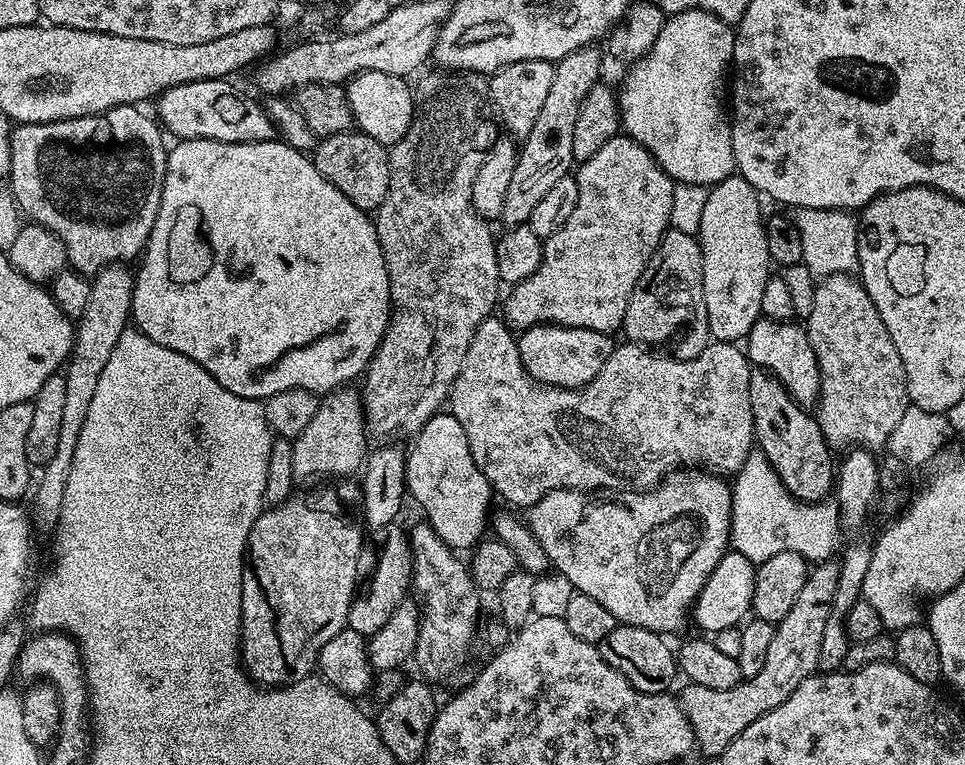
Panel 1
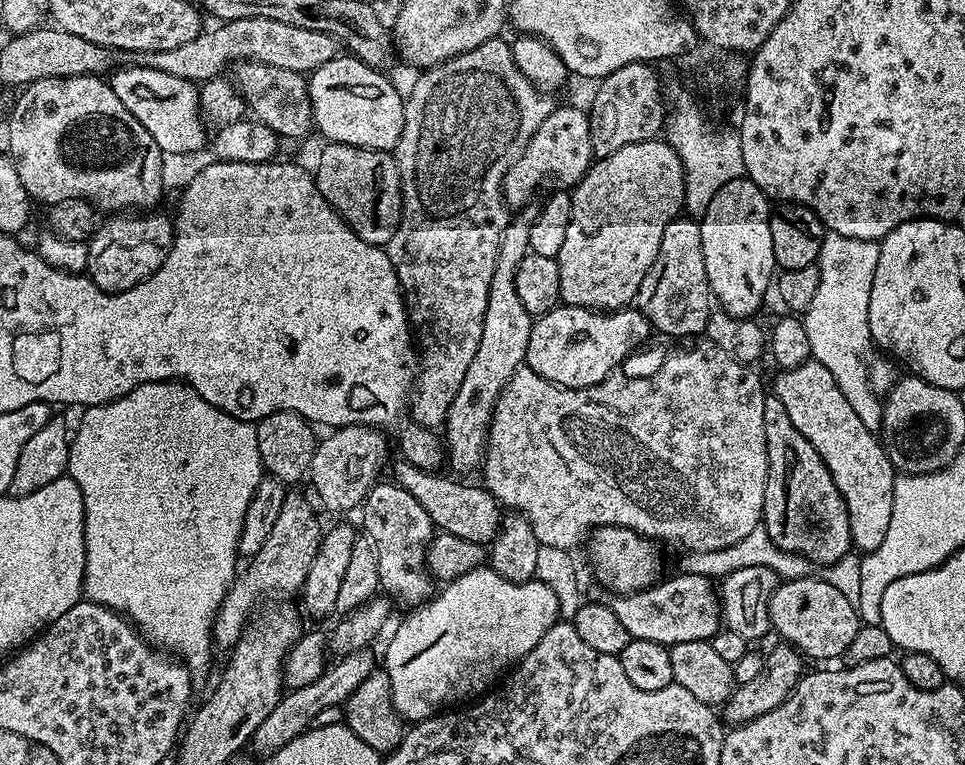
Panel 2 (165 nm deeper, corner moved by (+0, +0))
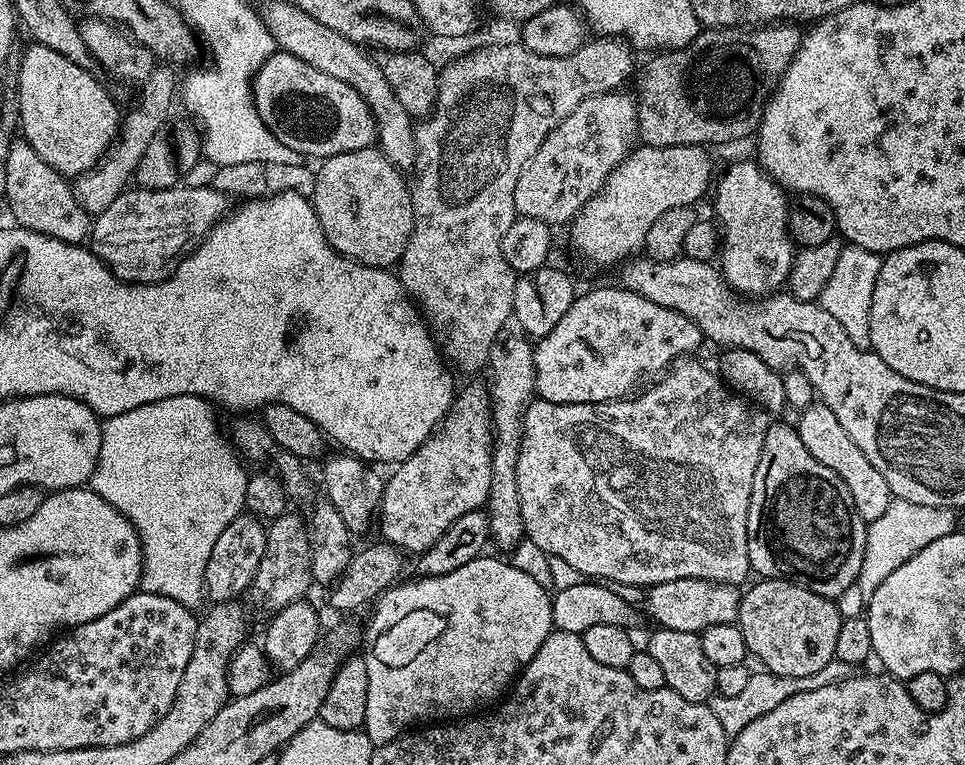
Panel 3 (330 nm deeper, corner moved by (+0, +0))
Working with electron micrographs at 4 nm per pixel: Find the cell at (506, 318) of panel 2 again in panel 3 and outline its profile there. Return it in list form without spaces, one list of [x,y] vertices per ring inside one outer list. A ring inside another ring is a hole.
[[[472,384],[469,388],[461,387],[458,395],[452,402],[452,408],[440,421],[440,427],[410,458],[395,465],[396,472],[384,481],[384,493],[380,499],[378,513],[378,528],[385,541],[393,548],[399,548],[401,553],[419,554],[425,552],[462,514],[479,512],[488,503],[490,494],[490,478],[492,477],[492,402],[487,387]]]

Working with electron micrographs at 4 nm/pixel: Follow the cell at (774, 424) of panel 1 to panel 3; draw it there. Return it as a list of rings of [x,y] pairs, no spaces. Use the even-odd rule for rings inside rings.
[[[769,423],[766,430],[766,442],[764,443],[764,453],[758,462],[758,470],[754,470],[754,486],[750,494],[750,510],[748,511],[748,566],[757,577],[770,580],[789,580],[806,590],[814,590],[814,594],[822,594],[828,600],[840,598],[843,592],[851,588],[856,583],[858,574],[862,570],[862,554],[866,550],[866,534],[868,533],[868,524],[858,514],[854,506],[854,498],[850,490],[846,490],[846,482],[830,470],[830,466],[822,466],[806,446],[802,446],[802,438],[795,427],[788,424]]]

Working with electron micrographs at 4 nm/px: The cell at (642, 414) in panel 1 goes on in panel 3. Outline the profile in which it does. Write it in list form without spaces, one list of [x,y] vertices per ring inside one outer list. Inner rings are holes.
[[[684,358],[672,365],[667,374],[661,375],[653,388],[645,390],[641,396],[633,395],[631,398],[621,398],[619,400],[607,400],[597,404],[559,404],[558,402],[546,402],[539,398],[533,399],[532,403],[524,412],[524,429],[522,430],[522,442],[518,450],[518,498],[522,502],[522,518],[524,519],[524,534],[527,539],[540,546],[549,556],[562,558],[562,562],[567,562],[574,566],[585,576],[596,582],[609,582],[611,585],[629,584],[647,590],[654,584],[662,582],[674,582],[680,578],[698,578],[699,580],[712,580],[715,584],[730,584],[733,586],[743,585],[743,580],[750,576],[748,566],[748,511],[750,510],[750,494],[754,486],[754,470],[758,470],[758,462],[764,453],[764,443],[766,442],[766,430],[770,420],[761,409],[755,404],[744,399],[743,396],[732,391],[715,371],[712,372],[704,364],[692,360],[696,358]]]

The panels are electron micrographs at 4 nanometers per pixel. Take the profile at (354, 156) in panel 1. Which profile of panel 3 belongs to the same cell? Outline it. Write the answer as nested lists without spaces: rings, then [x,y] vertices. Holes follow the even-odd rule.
[[[376,146],[326,156],[321,164],[324,165],[316,172],[310,199],[328,244],[336,252],[341,252],[346,258],[356,260],[359,264],[371,268],[395,269],[410,242],[412,233],[412,193],[405,173],[394,167]]]

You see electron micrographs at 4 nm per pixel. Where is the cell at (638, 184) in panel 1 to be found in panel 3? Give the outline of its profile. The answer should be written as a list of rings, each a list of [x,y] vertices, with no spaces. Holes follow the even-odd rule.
[[[683,144],[682,146],[662,146],[650,148],[637,147],[624,157],[622,163],[608,175],[608,181],[597,196],[572,219],[572,248],[588,264],[596,268],[612,268],[633,259],[644,248],[646,234],[650,226],[654,226],[654,218],[666,214],[674,206],[692,206],[704,196],[704,191],[713,183],[712,160],[708,157],[709,149],[699,144]]]

